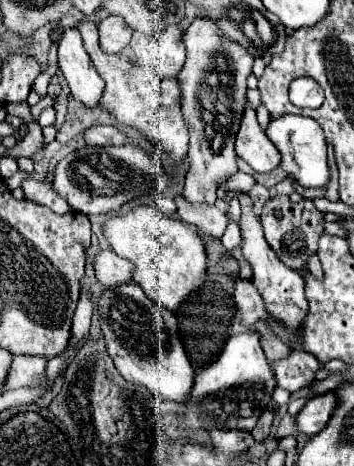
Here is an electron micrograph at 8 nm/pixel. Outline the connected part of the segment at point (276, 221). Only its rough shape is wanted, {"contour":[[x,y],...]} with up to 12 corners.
{"contour":[[274,196],[264,238],[284,266],[302,270],[318,252],[324,214],[310,198]]}

